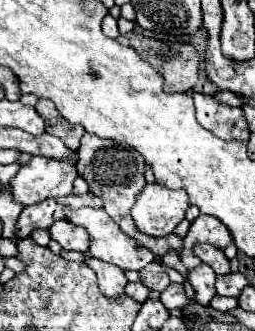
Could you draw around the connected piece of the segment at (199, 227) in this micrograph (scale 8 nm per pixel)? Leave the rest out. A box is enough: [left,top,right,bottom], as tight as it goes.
[182,215,232,263]

